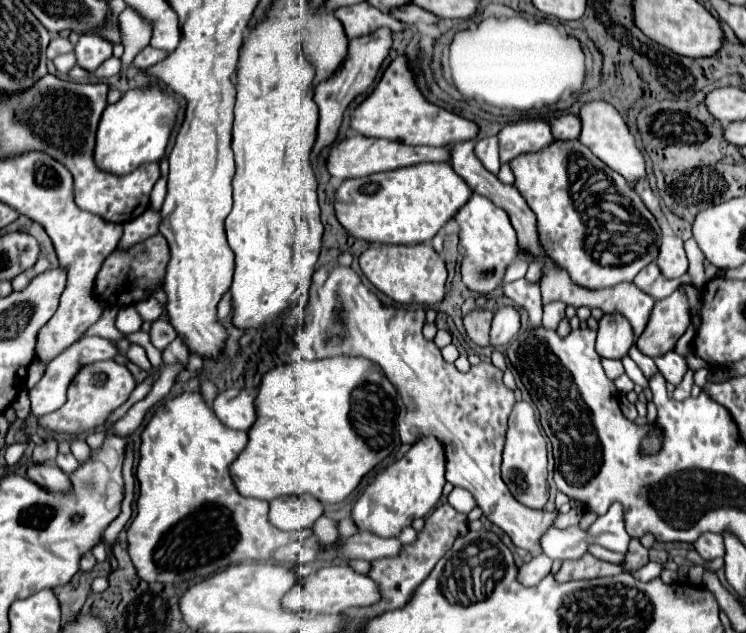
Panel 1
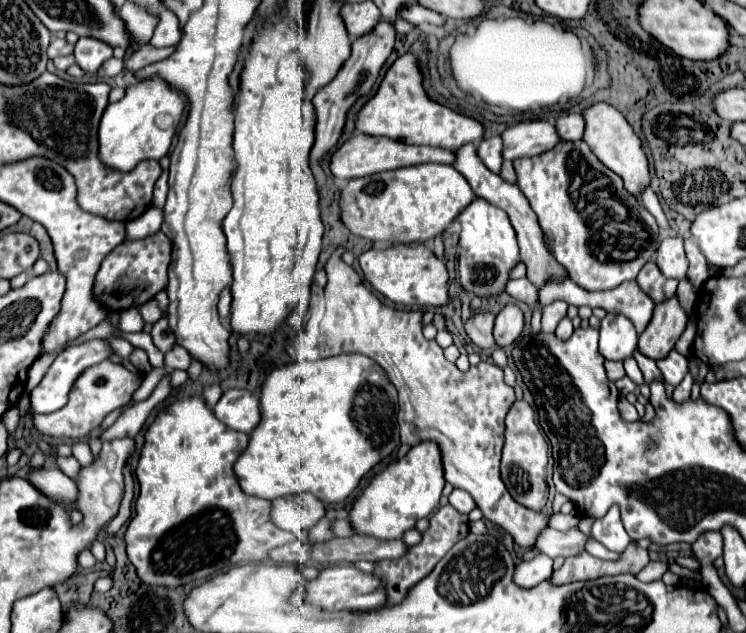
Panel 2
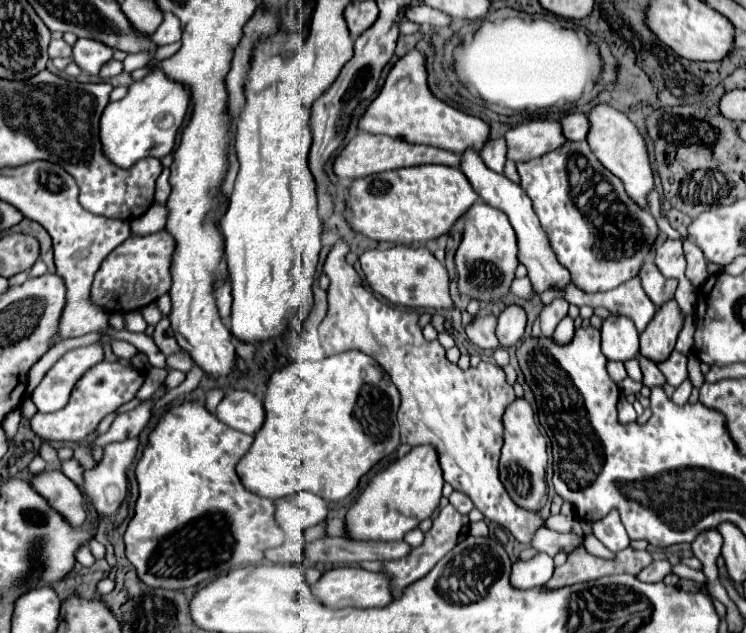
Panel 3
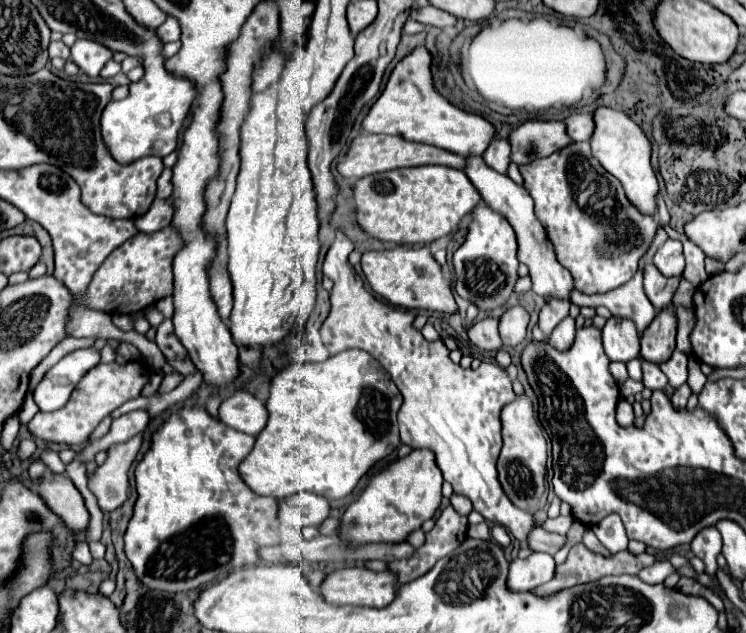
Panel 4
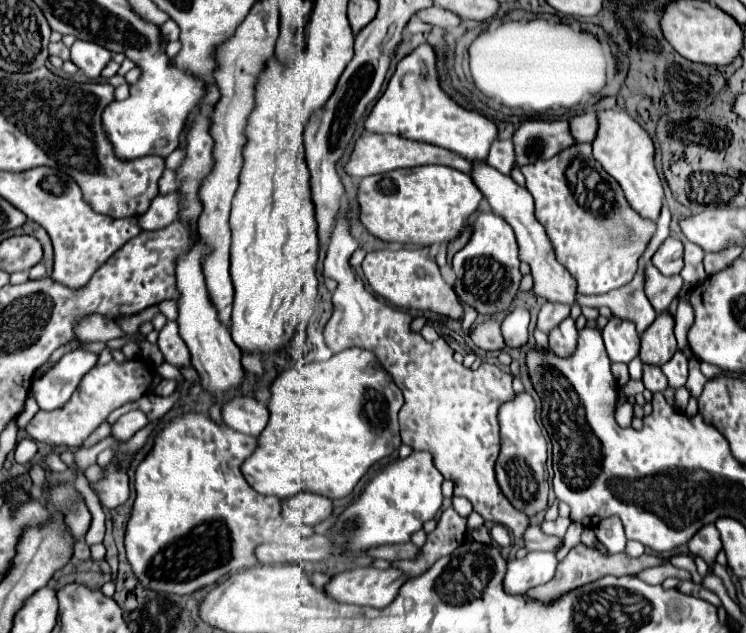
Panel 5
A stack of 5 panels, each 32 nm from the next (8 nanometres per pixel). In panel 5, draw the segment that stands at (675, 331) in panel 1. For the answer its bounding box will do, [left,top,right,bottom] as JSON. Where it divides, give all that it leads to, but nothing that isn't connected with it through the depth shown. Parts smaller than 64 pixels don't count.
[640,312,678,366]

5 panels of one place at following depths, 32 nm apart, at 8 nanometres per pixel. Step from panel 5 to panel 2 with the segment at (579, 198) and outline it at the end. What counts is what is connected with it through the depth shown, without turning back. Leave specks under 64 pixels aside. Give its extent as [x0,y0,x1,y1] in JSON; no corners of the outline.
[514,140,658,292]

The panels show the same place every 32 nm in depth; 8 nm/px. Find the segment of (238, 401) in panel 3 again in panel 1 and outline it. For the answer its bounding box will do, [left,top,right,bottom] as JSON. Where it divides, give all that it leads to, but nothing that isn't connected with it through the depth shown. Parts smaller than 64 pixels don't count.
[214,388,256,432]

